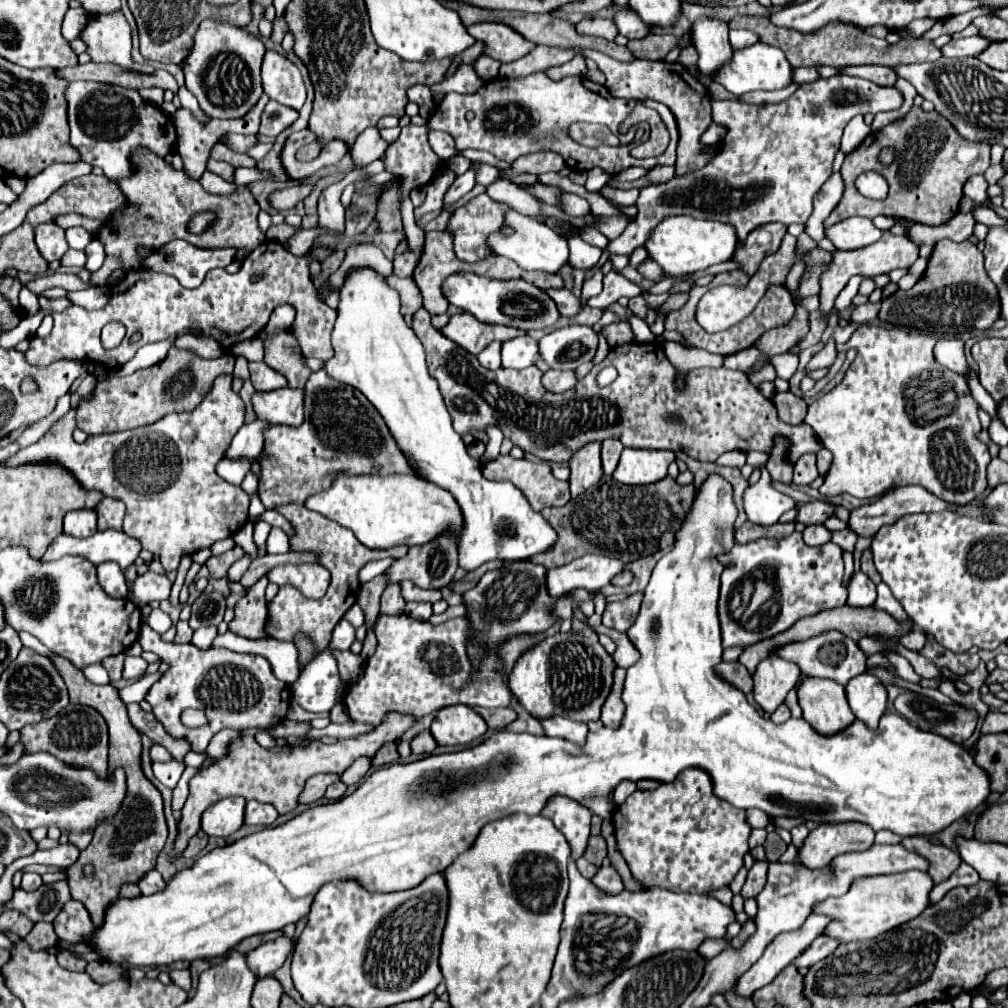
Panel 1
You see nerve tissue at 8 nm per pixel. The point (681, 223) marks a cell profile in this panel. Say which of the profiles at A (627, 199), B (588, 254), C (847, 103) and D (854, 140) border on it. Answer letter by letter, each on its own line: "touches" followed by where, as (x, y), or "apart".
A: apart
B: apart
C: touches (693, 217)
D: apart

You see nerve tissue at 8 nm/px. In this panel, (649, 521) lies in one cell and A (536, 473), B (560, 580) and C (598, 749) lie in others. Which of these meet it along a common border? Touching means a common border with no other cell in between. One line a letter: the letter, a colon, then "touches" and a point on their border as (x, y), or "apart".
A: touches (555, 506)
B: touches (586, 554)
C: touches (682, 522)

